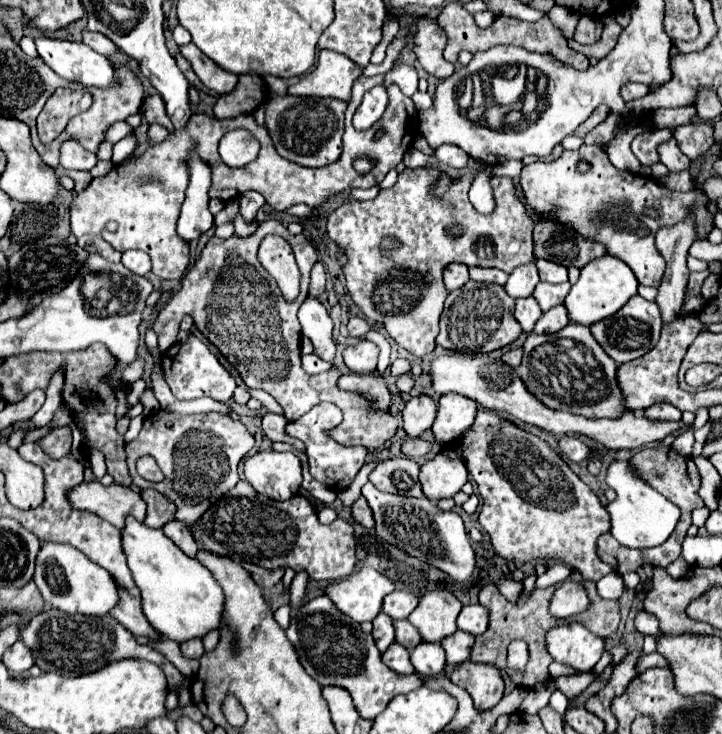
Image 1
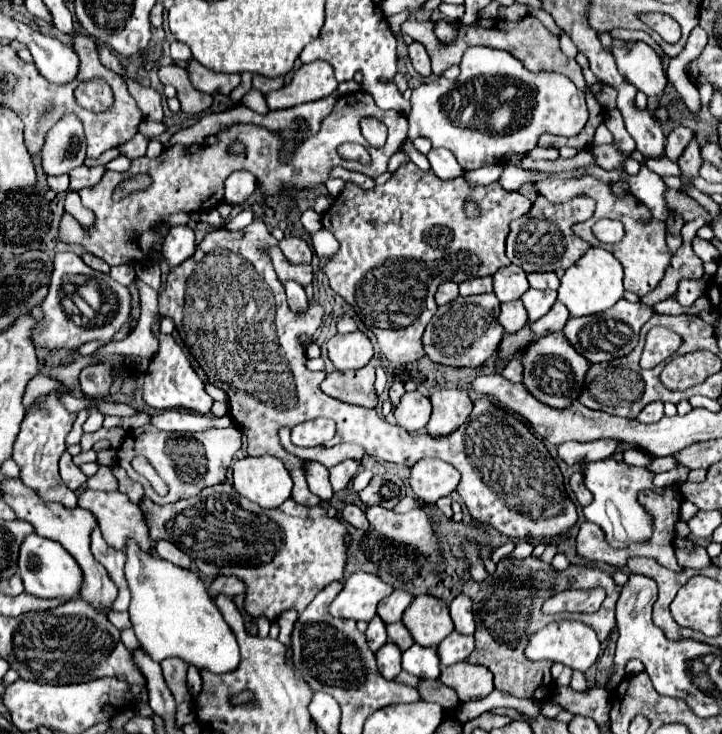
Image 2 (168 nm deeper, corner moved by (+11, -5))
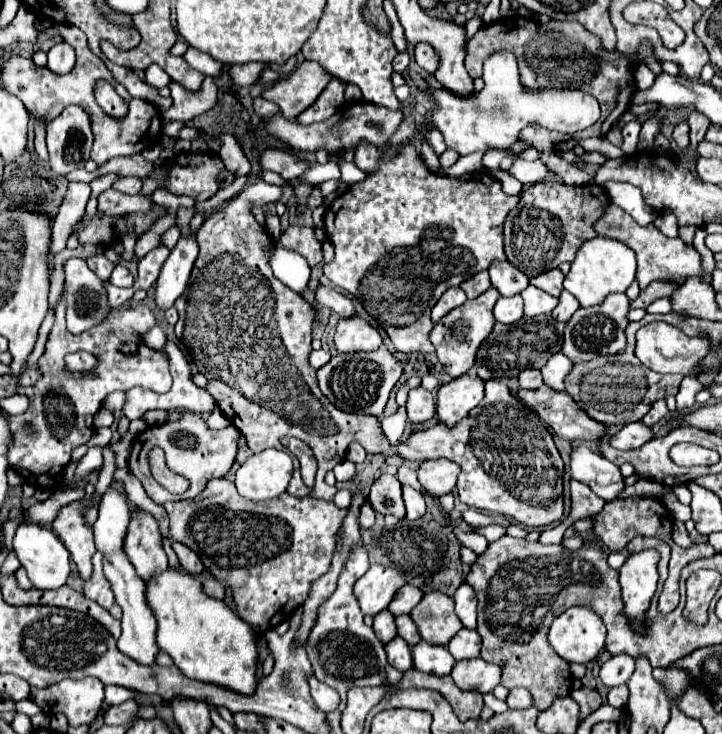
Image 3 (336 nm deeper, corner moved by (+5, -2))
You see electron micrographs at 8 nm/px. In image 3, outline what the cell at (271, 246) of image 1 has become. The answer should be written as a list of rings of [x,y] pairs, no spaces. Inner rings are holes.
[[[289,226],[281,238],[279,238],[279,244],[287,250],[295,250],[299,252],[307,262],[309,266],[317,266],[321,260],[323,260],[323,254],[321,254],[321,244],[315,240],[315,234],[313,234],[313,228],[303,228],[303,226]]]

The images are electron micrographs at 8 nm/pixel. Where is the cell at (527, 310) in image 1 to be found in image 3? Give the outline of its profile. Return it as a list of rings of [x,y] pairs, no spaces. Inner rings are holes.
[[[521,296],[499,298],[493,308],[493,314],[501,324],[515,324],[519,318],[523,318],[523,298]]]

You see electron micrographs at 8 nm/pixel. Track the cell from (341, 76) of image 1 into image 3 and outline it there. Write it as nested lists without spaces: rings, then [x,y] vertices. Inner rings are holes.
[[[305,60],[295,68],[293,74],[267,88],[261,96],[275,102],[281,114],[293,120],[301,110],[317,100],[317,96],[327,88],[331,78],[333,76],[323,66],[319,66],[319,62]]]

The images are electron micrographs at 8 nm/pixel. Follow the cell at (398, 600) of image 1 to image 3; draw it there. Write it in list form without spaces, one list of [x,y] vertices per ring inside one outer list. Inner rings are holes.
[[[405,584],[403,588],[399,588],[399,594],[395,594],[389,610],[393,616],[401,616],[401,614],[409,614],[423,598],[423,592],[417,586]]]

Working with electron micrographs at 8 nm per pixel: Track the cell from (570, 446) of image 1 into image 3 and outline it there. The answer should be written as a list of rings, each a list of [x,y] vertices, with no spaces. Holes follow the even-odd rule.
[[[633,422],[633,424],[625,424],[617,434],[613,434],[609,438],[609,446],[617,450],[635,450],[643,446],[643,442],[649,442],[651,438],[653,434],[649,426],[645,426],[643,422]]]

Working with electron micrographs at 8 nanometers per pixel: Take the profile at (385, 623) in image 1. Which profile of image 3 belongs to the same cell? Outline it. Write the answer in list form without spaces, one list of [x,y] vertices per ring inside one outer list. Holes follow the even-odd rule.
[[[389,610],[379,612],[379,614],[375,616],[375,620],[373,620],[373,630],[375,630],[377,638],[379,638],[383,644],[391,642],[391,640],[397,636],[397,630],[395,630],[395,618],[393,618],[393,614],[391,614]]]

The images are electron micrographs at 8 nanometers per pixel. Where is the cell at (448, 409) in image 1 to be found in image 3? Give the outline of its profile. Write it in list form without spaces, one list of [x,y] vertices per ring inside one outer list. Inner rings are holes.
[[[467,372],[439,388],[437,418],[445,426],[455,426],[481,400],[483,400],[483,380],[475,372]]]

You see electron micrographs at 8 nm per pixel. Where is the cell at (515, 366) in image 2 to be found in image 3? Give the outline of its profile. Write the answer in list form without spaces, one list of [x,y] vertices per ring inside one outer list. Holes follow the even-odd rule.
[[[525,368],[525,370],[521,370],[521,374],[519,374],[519,386],[521,388],[535,390],[541,384],[543,384],[543,380],[541,380],[541,372],[537,368]]]

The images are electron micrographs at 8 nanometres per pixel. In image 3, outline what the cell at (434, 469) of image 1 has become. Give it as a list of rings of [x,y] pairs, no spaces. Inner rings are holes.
[[[443,458],[443,460],[425,460],[419,470],[417,470],[417,478],[421,482],[421,486],[435,498],[441,498],[443,494],[449,494],[455,484],[457,484],[457,476],[459,476],[461,468]]]

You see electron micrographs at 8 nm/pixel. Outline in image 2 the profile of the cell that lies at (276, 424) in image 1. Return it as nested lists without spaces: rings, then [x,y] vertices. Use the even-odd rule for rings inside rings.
[[[317,461],[307,463],[307,483],[309,489],[319,495],[323,501],[329,501],[333,491],[331,491],[331,483],[329,483],[329,469]]]

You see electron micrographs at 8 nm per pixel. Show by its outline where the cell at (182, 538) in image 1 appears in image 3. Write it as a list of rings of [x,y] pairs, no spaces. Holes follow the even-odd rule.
[[[173,542],[173,550],[175,550],[181,566],[185,568],[185,572],[189,572],[189,574],[195,576],[195,574],[199,574],[203,570],[203,562],[199,560],[199,556],[193,550],[189,550],[187,546],[183,546],[179,542]]]

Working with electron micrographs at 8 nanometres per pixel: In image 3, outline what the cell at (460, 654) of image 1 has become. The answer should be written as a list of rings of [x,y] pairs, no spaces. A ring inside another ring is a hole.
[[[461,628],[449,642],[449,652],[453,654],[455,660],[465,660],[465,658],[475,658],[479,656],[481,650],[481,638],[477,630],[467,630]]]

